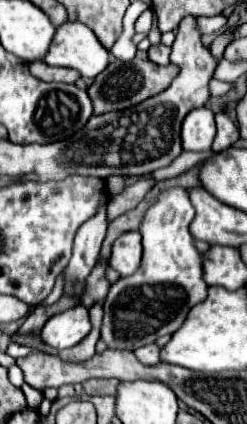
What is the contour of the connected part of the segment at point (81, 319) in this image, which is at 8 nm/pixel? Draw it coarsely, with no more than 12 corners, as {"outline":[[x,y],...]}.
{"outline":[[79,304],[49,318],[45,344],[63,350],[89,334],[87,308]]}

